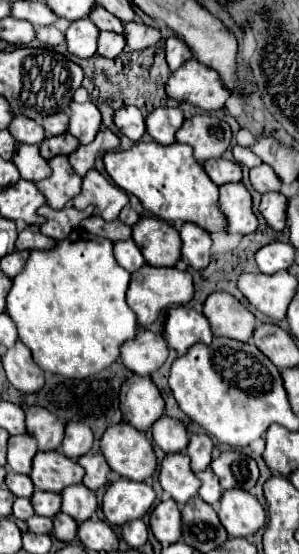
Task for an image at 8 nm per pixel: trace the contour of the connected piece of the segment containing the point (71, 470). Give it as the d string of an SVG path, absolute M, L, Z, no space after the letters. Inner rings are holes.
M38 452L32 466L32 482L36 488L46 492L62 492L66 486L80 484L84 478L84 468L64 456L62 452Z

